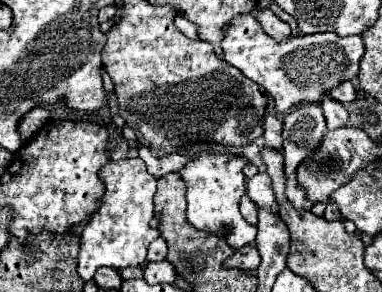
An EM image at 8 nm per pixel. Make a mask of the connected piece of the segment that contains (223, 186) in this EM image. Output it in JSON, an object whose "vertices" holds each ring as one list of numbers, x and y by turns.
{"vertices":[[200,152,198,156,192,156,186,166,178,172,180,178,186,184,186,218,188,222,204,232,210,234,222,234,224,240,230,244,230,248,240,250,255,240,257,227,244,220,240,214,240,198,246,194,246,176,244,166,248,164,248,158,236,156,236,154,212,154,212,152]]}

